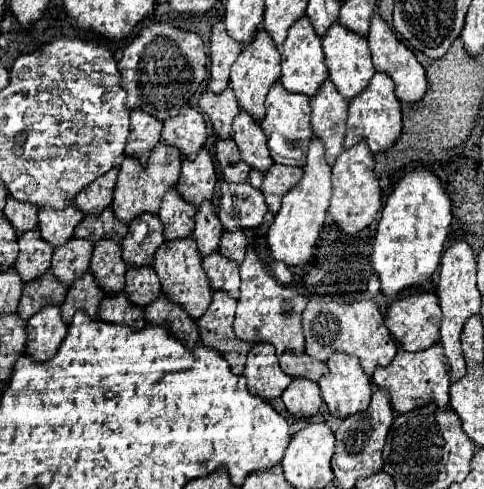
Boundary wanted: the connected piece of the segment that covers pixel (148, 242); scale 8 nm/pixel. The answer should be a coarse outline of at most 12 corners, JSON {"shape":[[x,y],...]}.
{"shape":[[141,214],[149,226],[147,236],[135,242],[127,234],[121,242],[129,266],[153,264],[153,254],[163,242],[157,214]]}

